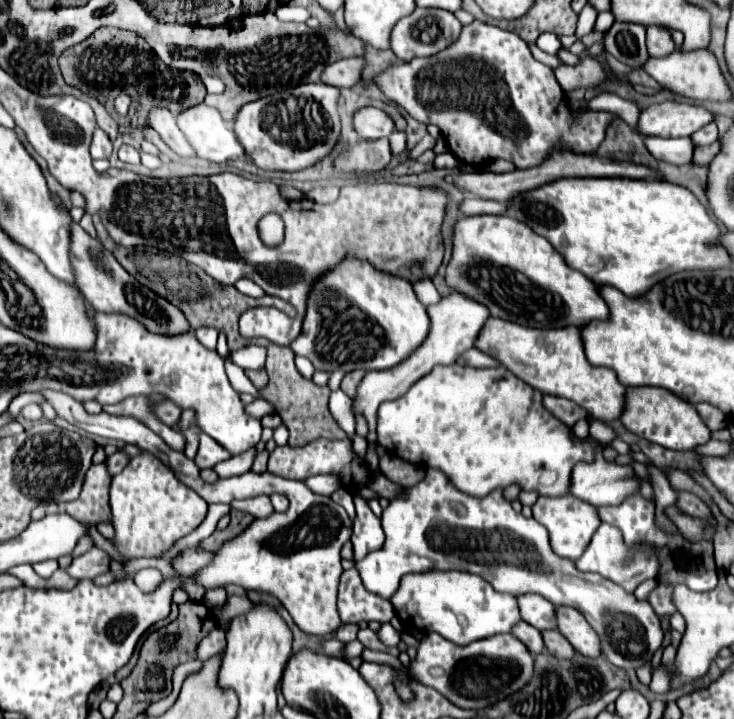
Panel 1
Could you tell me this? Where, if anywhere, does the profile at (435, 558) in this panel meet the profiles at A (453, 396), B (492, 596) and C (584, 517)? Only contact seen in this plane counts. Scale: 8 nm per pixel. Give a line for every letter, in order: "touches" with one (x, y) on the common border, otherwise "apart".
A: touches (460, 489)
B: touches (458, 570)
C: touches (550, 541)

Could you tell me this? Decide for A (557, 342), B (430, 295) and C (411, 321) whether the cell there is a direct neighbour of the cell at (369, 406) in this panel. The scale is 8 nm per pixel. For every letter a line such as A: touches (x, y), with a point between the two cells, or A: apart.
A: touches (481, 330)
B: touches (434, 303)
C: touches (414, 351)

